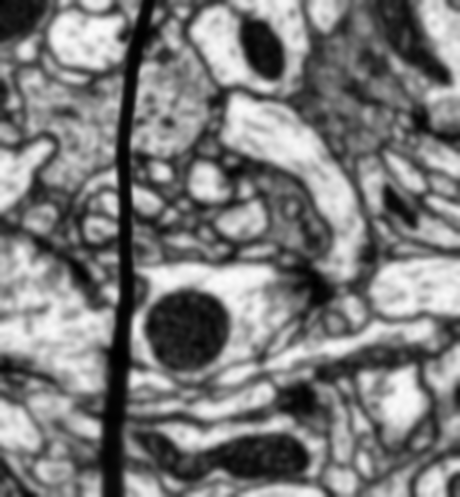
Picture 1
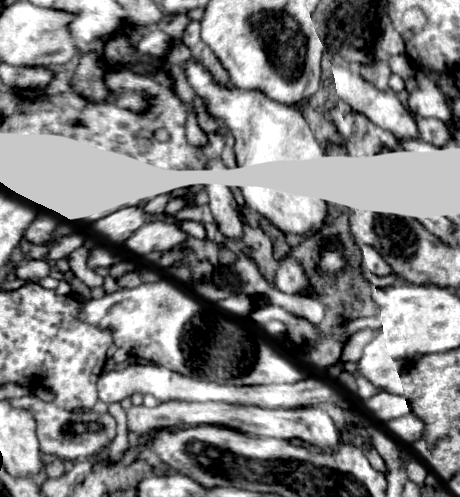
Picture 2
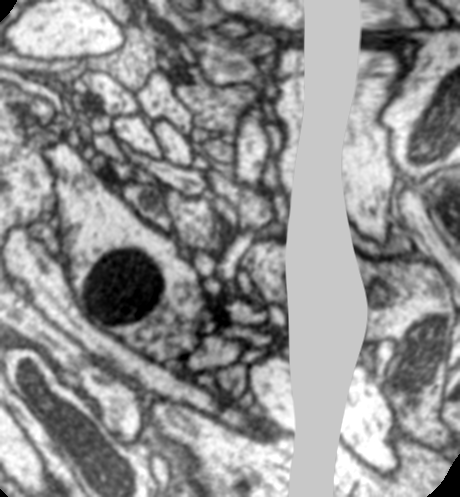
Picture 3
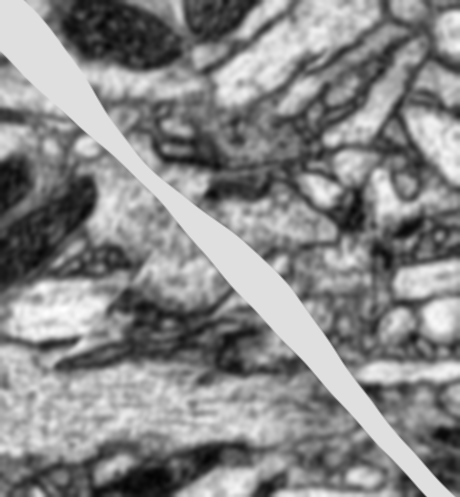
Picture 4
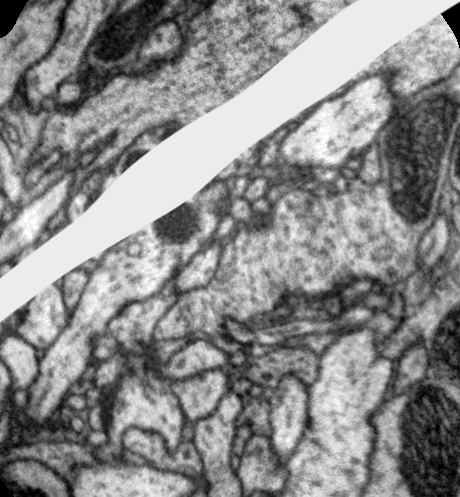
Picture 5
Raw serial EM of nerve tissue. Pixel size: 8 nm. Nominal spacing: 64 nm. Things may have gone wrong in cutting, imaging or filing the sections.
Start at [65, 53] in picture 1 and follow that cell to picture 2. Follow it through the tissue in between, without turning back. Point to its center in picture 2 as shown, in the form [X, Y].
[22, 35]

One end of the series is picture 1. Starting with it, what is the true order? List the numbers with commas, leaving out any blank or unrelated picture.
1, 2, 3, 5, 4

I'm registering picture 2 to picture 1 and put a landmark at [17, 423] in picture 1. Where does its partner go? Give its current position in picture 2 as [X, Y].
[24, 447]

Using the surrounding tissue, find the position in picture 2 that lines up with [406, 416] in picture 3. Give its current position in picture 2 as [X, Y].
[447, 282]

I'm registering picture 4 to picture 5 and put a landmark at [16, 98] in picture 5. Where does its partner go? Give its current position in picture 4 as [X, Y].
[276, 483]

